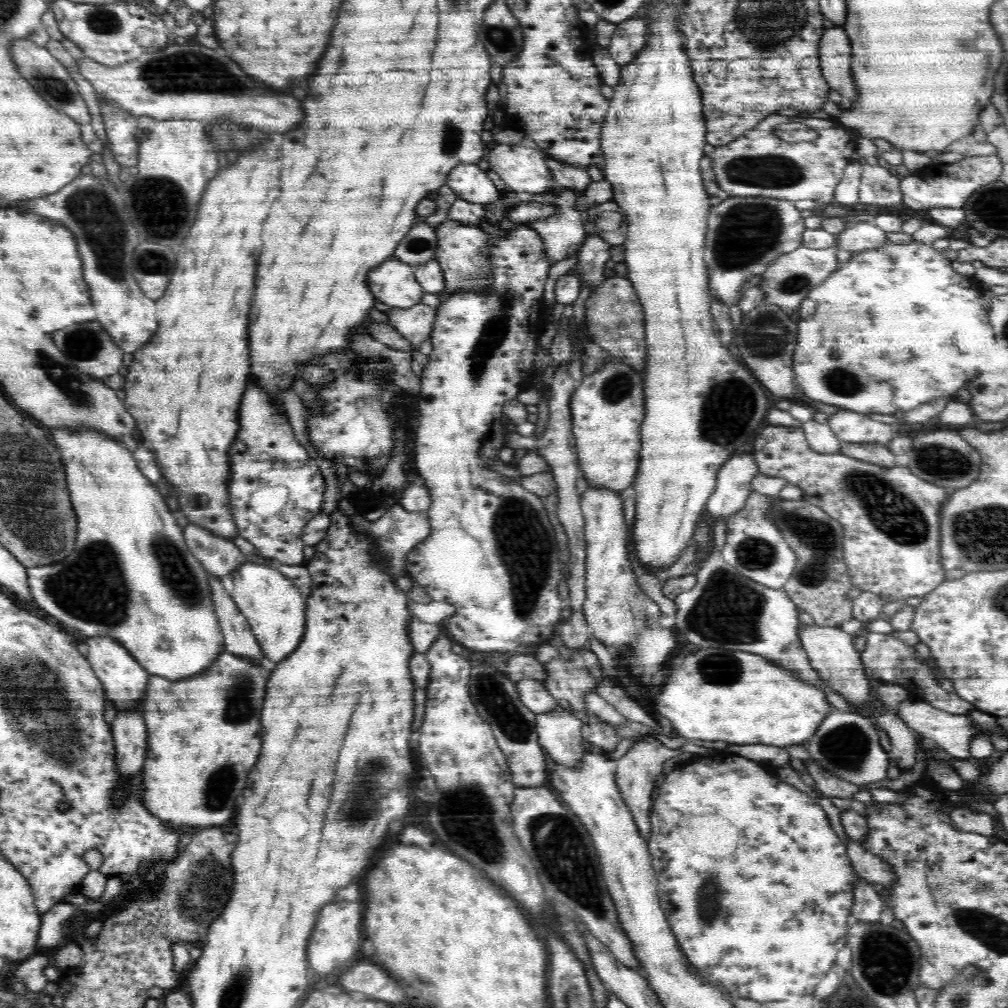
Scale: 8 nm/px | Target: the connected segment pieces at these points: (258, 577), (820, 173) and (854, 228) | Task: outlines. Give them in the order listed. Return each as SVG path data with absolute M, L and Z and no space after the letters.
M244 562L227 578L229 596L249 623L267 663L275 665L298 649L307 624L306 597L294 583L267 562Z
M770 114L756 126L756 130L736 138L727 146L714 148L709 158L717 184L729 197L763 197L792 203L812 200L832 204L836 185L844 176L846 166L852 162L852 154L856 152L855 136L840 122L822 118L796 118L796 122L804 122L816 131L818 138L811 143L790 146L773 134L774 128L784 120L788 118Z
M873 221L855 222L837 235L836 250L876 250L888 242L886 231L878 228Z

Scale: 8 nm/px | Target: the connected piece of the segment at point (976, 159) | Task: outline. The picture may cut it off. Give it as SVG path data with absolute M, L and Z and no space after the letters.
M997 154L989 156L972 156L964 158L956 164L934 164L912 173L900 180L900 188L904 195L903 203L914 211L928 211L934 208L964 207L968 198L976 192L976 188L998 182L1003 174L1003 163Z

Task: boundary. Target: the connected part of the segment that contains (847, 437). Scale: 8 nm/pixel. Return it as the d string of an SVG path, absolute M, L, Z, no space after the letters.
M838 412L830 418L830 426L841 442L878 442L878 444L888 444L896 436L900 436L900 430L896 430L890 424L876 422L868 418L866 414L854 414L854 412Z

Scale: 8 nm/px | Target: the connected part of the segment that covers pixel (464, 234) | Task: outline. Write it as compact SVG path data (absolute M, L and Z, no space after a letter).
M450 218L442 222L440 226L434 227L434 230L436 230L436 239L438 239L435 260L440 264L444 274L444 294L461 296L459 293L462 290L467 290L467 292L475 290L479 294L488 294L490 290L493 290L493 264L490 251L487 250L487 247L491 245L490 235L480 226L460 224Z

